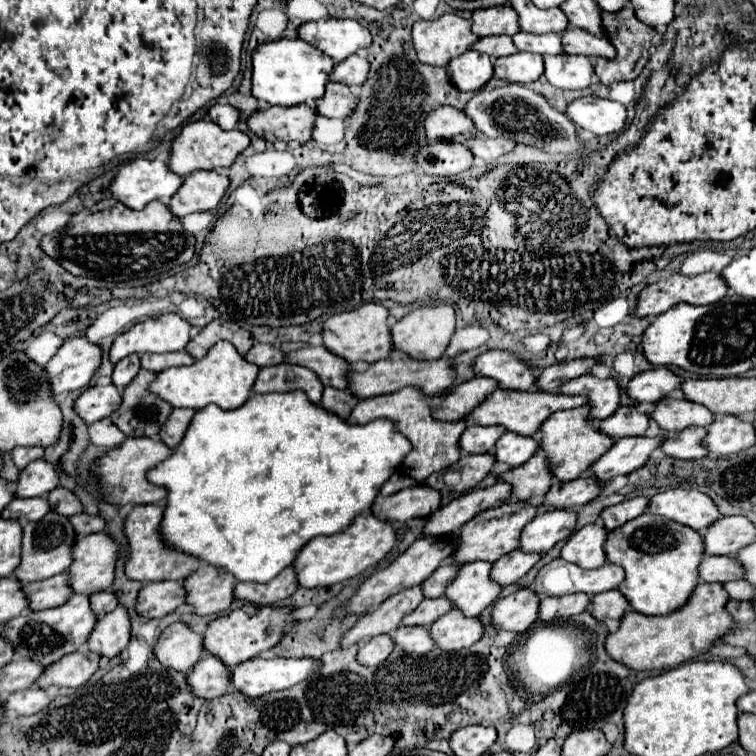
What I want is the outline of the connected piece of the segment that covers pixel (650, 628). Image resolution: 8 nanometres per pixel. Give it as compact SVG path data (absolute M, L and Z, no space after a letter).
M700 583L692 601L684 609L668 617L646 617L636 611L628 611L616 633L606 637L606 651L612 659L636 669L636 671L654 671L678 667L684 661L690 661L702 653L708 653L724 635L736 629L736 621L726 609L728 593L720 583Z

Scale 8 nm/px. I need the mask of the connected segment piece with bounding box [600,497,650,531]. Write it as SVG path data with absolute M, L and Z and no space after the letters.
M634 497L634 499L628 499L624 503L618 503L618 505L612 505L612 507L606 507L602 511L602 521L604 521L604 527L608 531L628 523L630 519L636 519L640 517L646 509L648 509L648 497Z

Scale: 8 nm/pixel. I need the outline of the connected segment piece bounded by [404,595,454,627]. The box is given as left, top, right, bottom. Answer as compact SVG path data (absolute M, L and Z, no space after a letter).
M436 597L436 599L424 599L408 617L404 617L404 625L424 625L430 627L438 617L452 611L452 603L448 597Z

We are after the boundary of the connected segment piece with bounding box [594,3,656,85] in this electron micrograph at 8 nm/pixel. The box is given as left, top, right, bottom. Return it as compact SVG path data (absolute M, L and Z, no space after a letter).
M624 5L620 11L616 13L602 13L602 29L606 39L614 45L616 49L616 57L614 59L604 59L604 57L596 57L594 59L594 71L598 75L598 79L604 85L612 85L618 81L632 81L638 77L638 73L642 71L642 67L646 65L648 57L650 57L650 47L652 47L652 37L656 35L656 31L644 23L640 23L634 17L632 5Z

